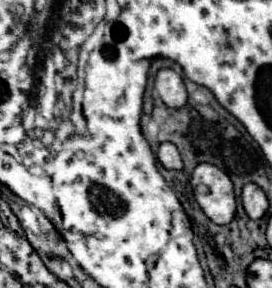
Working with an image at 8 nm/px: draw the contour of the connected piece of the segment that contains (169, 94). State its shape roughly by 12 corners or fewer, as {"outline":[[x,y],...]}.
{"outline":[[172,69],[158,71],[154,87],[168,107],[184,107],[188,93]]}

